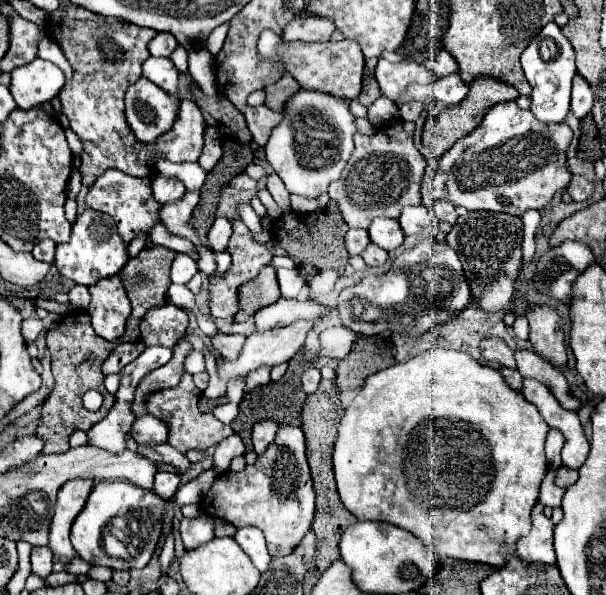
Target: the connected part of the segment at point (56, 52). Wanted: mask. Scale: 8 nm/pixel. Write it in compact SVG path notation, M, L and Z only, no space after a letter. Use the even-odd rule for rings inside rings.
M44 37L44 39L40 41L37 56L41 59L48 59L48 61L52 61L52 63L56 63L56 65L60 65L62 71L64 71L64 75L66 75L66 79L72 79L72 67L70 67L70 63L66 61L64 53L60 51L60 47L58 47L52 39Z

